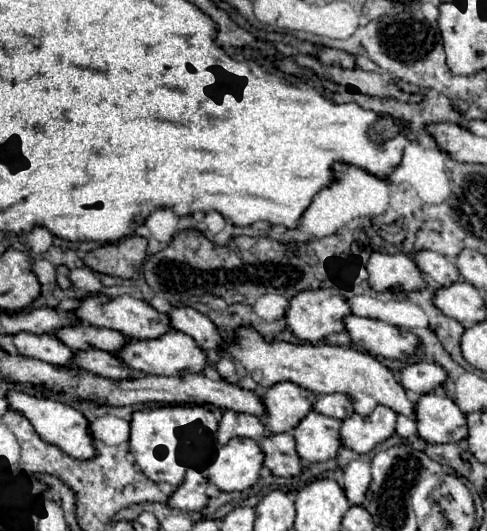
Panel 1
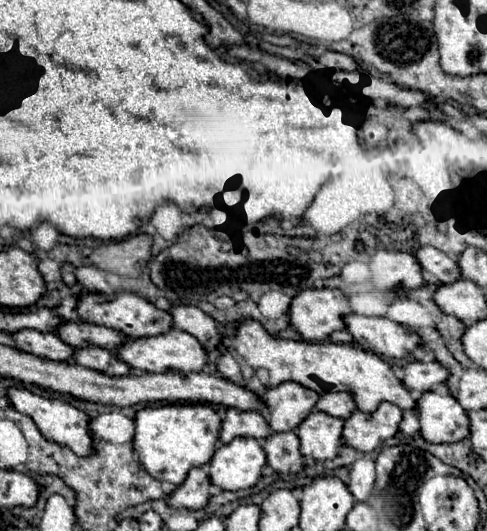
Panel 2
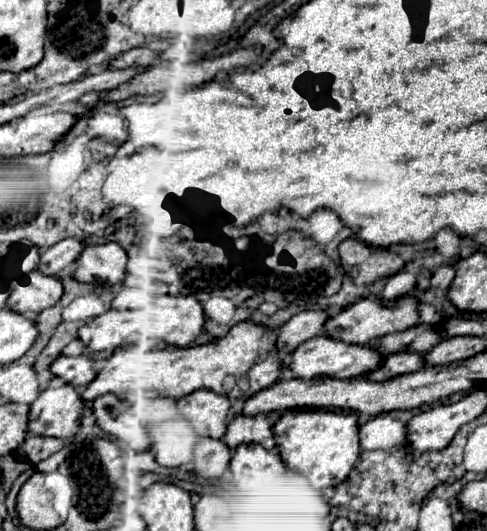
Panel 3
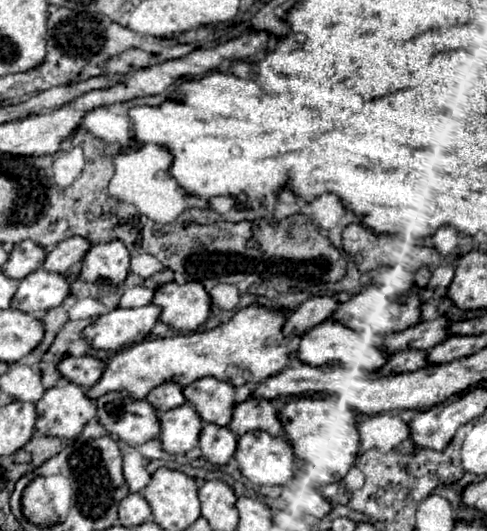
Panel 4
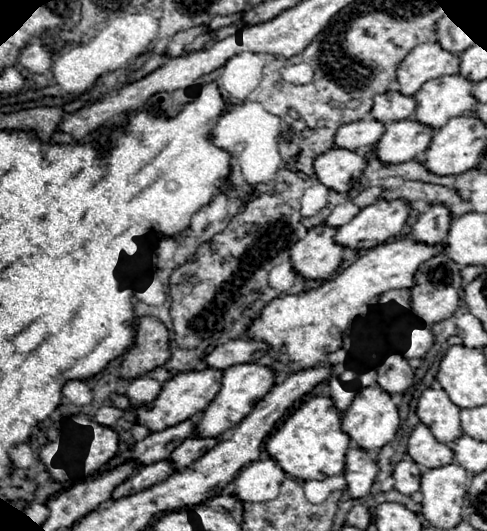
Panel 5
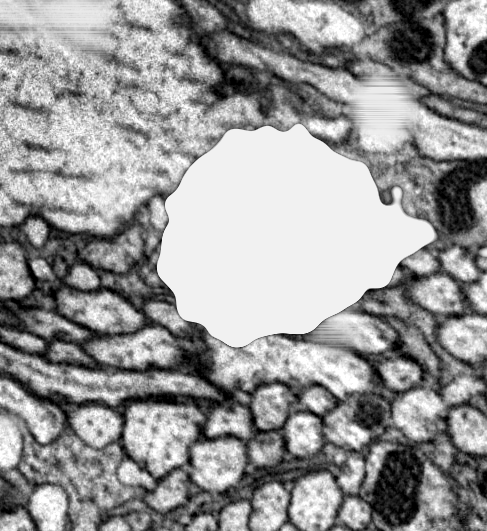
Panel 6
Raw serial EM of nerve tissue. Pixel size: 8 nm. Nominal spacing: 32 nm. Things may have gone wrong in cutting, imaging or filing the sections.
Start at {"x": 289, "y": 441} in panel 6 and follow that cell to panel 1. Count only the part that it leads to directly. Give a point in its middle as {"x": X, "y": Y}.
{"x": 318, "y": 439}

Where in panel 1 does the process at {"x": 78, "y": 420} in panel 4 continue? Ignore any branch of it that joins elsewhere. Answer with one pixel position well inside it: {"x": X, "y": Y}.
{"x": 439, "y": 420}

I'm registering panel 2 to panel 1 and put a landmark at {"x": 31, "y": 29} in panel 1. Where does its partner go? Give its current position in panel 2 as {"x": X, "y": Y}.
{"x": 25, "y": 30}

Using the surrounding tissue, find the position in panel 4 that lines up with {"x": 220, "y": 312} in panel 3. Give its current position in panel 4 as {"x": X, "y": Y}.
{"x": 224, "y": 300}

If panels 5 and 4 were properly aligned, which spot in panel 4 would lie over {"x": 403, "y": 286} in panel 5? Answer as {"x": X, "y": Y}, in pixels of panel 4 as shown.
{"x": 151, "y": 389}

